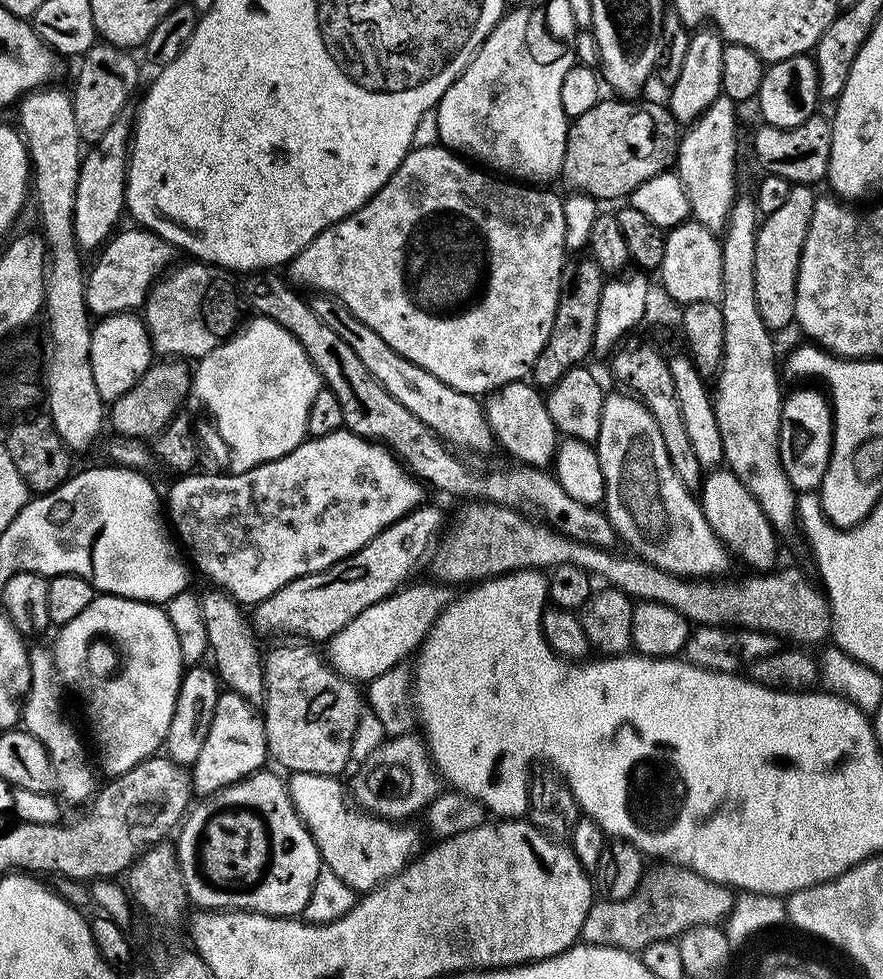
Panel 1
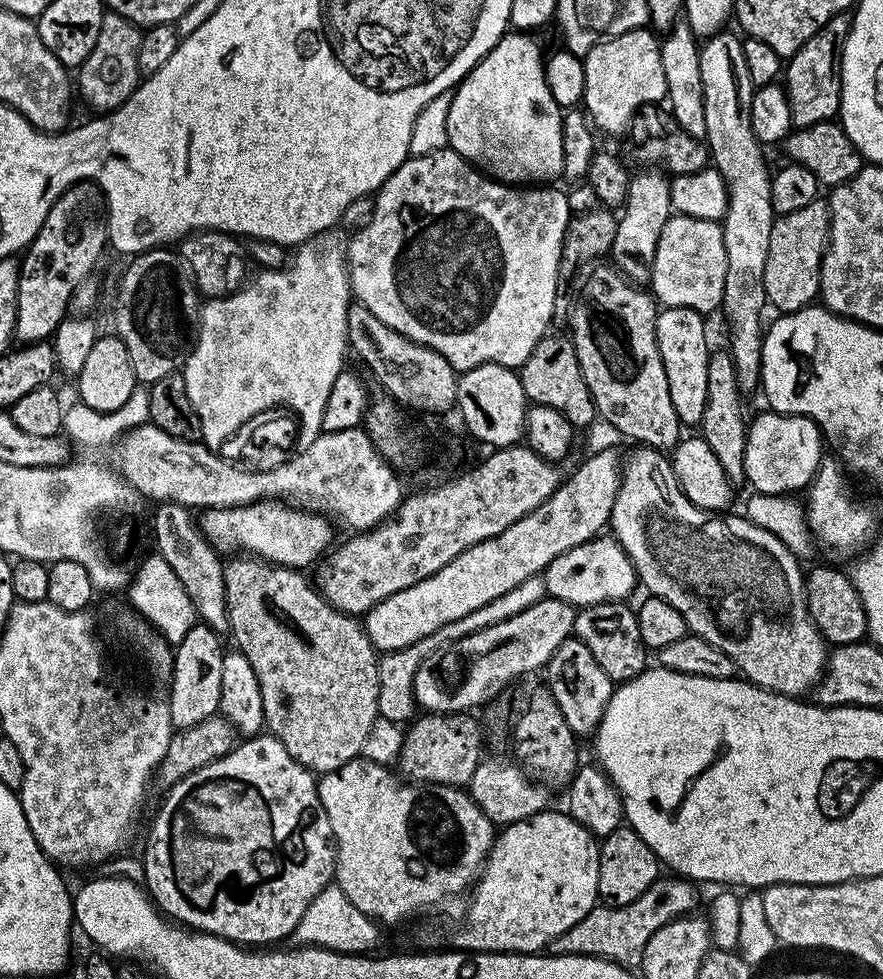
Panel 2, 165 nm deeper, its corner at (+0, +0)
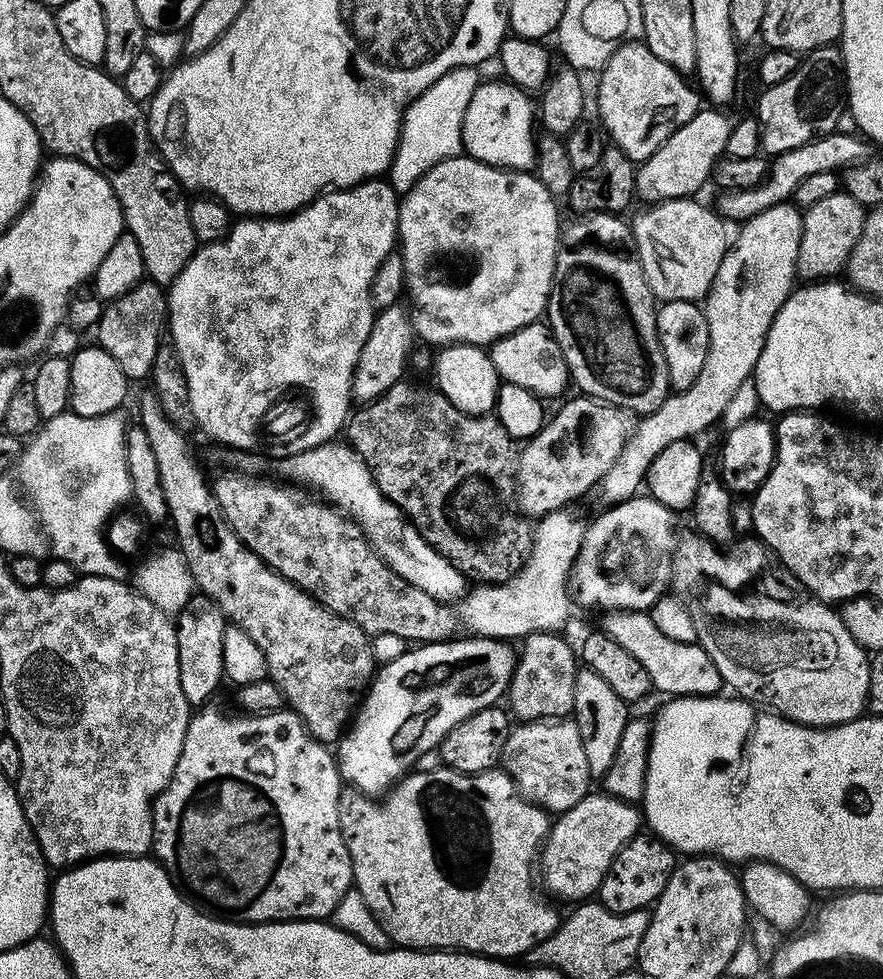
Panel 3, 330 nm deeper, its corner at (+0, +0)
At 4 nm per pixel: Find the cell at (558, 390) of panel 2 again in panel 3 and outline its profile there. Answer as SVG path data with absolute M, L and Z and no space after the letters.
M547 323L527 324L522 326L522 330L503 336L491 345L490 355L494 362L494 370L505 384L522 386L541 398L560 395L563 397L563 392L570 388L566 358L558 346L556 335Z

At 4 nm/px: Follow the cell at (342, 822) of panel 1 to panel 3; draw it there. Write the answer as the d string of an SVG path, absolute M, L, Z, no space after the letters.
M447 766L433 772L413 770L399 781L383 797L383 800L384 804L379 804L381 802L379 799L366 796L363 792L345 791L341 795L338 806L338 826L342 830L342 838L346 842L350 854L352 882L355 891L362 894L366 906L370 906L370 914L374 914L374 918L378 918L378 926L382 926L382 930L386 930L388 939L393 945L417 950L473 952L475 956L491 956L494 960L508 962L513 958L524 957L531 948L538 946L538 942L542 942L556 933L556 928L562 919L561 913L556 913L547 904L549 901L538 891L538 884L534 879L534 869L537 867L538 857L544 847L544 841L548 839L550 816L543 808L521 796L507 772L503 770L456 772Z

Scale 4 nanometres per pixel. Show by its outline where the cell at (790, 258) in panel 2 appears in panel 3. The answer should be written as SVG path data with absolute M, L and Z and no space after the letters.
M838 190L830 198L814 202L814 206L803 209L802 236L798 246L796 270L799 279L804 282L824 282L845 271L850 254L862 234L866 209L850 194Z

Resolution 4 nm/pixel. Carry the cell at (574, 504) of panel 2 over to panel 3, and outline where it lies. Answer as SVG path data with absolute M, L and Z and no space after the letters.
M785 202L770 206L739 225L740 233L737 236L735 233L727 254L722 258L722 266L718 266L718 274L714 274L714 282L702 304L704 317L710 330L710 346L706 354L706 363L702 365L698 378L694 378L694 386L681 392L673 391L662 402L662 406L658 406L658 410L647 413L637 423L635 434L630 438L626 450L622 450L620 461L600 479L598 492L608 499L609 505L630 500L645 487L654 458L658 458L658 454L662 454L662 450L666 450L670 442L692 440L699 432L706 431L715 420L717 423L723 417L730 398L734 398L734 393L738 391L738 386L742 386L742 382L746 382L755 373L758 354L762 354L762 346L766 342L770 326L778 310L782 310L786 298L794 291L792 279L795 281L798 276L796 259L803 221L801 209L797 208L795 203Z

